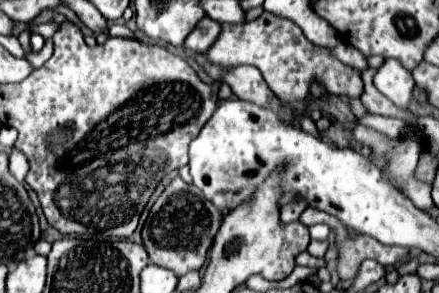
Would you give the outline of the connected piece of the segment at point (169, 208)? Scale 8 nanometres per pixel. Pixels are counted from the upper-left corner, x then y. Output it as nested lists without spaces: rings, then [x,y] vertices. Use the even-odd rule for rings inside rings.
[[[176,176],[150,208],[148,220],[142,228],[144,248],[154,264],[172,270],[176,276],[200,270],[220,228],[220,220],[222,212],[218,212],[218,208],[208,202],[194,184],[186,184],[180,176]]]

